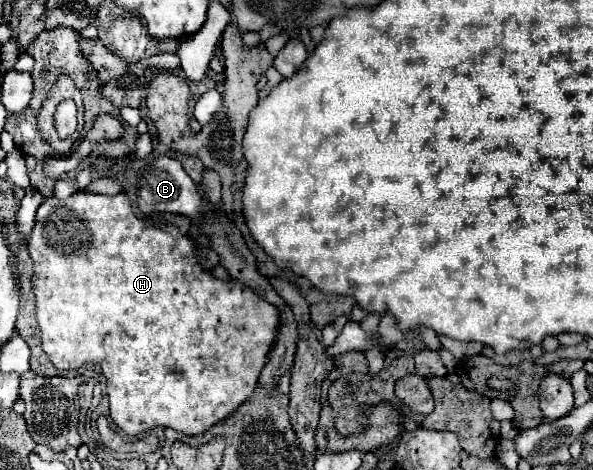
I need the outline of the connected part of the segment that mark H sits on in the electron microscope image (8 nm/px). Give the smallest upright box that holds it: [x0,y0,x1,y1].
[27,193,279,435]

